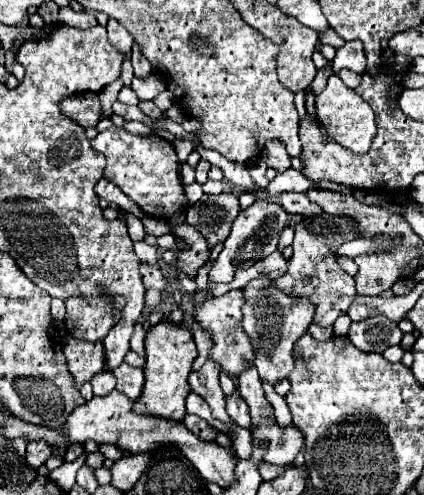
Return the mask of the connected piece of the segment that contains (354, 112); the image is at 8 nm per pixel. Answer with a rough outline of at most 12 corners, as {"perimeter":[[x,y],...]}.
{"perimeter":[[336,74],[316,96],[318,126],[356,154],[376,136],[372,106]]}

